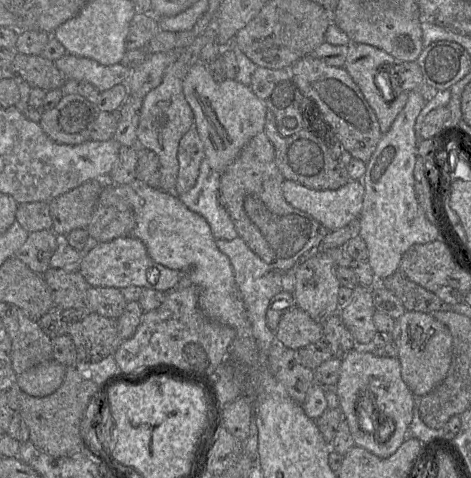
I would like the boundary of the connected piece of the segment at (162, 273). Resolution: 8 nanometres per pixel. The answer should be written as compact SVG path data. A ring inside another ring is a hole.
M132 236L119 237L98 243L87 255L82 255L78 271L90 287L116 288L129 286L147 288L167 293L177 288L183 273L154 262L142 241Z

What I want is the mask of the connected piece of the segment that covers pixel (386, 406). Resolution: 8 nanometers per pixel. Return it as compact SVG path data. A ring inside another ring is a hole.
M356 346L354 349L349 351L341 359L340 376L339 376L339 380L338 380L336 386L334 387L334 389L335 389L335 392L337 393L338 398L339 398L340 411L342 413L342 417L348 423L350 433L351 433L352 438L354 440L355 446L364 448L379 458L386 459L386 458L390 457L391 455L393 455L397 451L397 449L402 445L402 443L405 441L405 439L407 439L408 437L412 437L412 436L409 436L409 425L413 419L414 394L411 392L409 387L406 385L406 383L402 379L401 364L400 364L398 357L380 357L380 356L375 355L372 352L372 350L370 350L370 349L365 349L362 347ZM372 414L374 415L374 419L377 419L379 421L379 424L381 424L382 429L383 428L387 429L387 433L389 432L389 429L393 430L393 435L391 436L391 438L389 440L384 440L383 436L382 436L382 439L377 439L377 436L375 436L375 432L374 433L366 433L366 432L362 431L362 429L360 428L360 419L365 419L365 422L366 423L368 422L369 424L371 423L370 420L372 420L374 422L374 419L372 419Z

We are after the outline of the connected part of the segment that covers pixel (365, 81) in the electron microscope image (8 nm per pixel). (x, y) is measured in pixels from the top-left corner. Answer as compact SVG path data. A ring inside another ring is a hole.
M350 43L349 52L344 64L344 68L350 74L370 107L375 112L382 134L390 129L392 123L404 108L408 99L409 91L404 91L397 86L397 88L394 88L394 92L392 90L389 92L389 96L394 96L394 100L386 100L387 90L389 90L388 85L391 86L391 84L389 83L388 78L382 78L386 71L382 68L384 66L393 65L395 62L399 61L381 49L368 44ZM379 70L384 70L380 77L377 76Z

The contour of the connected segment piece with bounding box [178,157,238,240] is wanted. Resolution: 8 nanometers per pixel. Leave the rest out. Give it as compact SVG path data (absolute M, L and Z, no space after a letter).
M204 157L195 185L178 197L188 209L207 221L215 240L233 240L238 233L218 200L220 178L221 173L213 170Z

